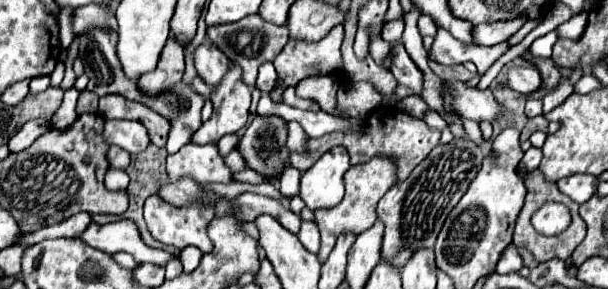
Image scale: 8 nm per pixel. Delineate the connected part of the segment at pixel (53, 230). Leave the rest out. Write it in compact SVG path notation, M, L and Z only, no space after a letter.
M77 213L61 223L55 223L55 225L49 225L45 229L39 229L35 233L21 233L21 241L19 245L27 247L31 245L31 241L39 243L43 239L53 239L53 237L77 237L83 233L83 229L87 229L87 225L91 223L91 215L89 213Z

